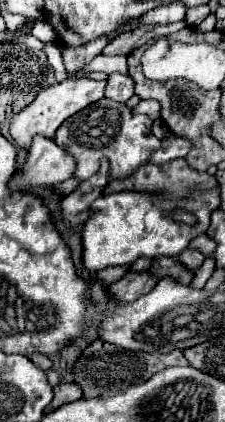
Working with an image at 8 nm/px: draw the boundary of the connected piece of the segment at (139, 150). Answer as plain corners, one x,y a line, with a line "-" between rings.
101,98
87,108
79,110
77,114
69,116
59,130
55,132
55,142
61,146
67,154
75,158
75,172
73,176
77,180
87,180
99,170
99,160
107,158
109,160
109,174
111,178
129,178
137,166
143,166
145,162
151,160
153,152
159,150
161,140
153,136
151,132
151,120
143,114
133,114
131,108
127,108
121,102

